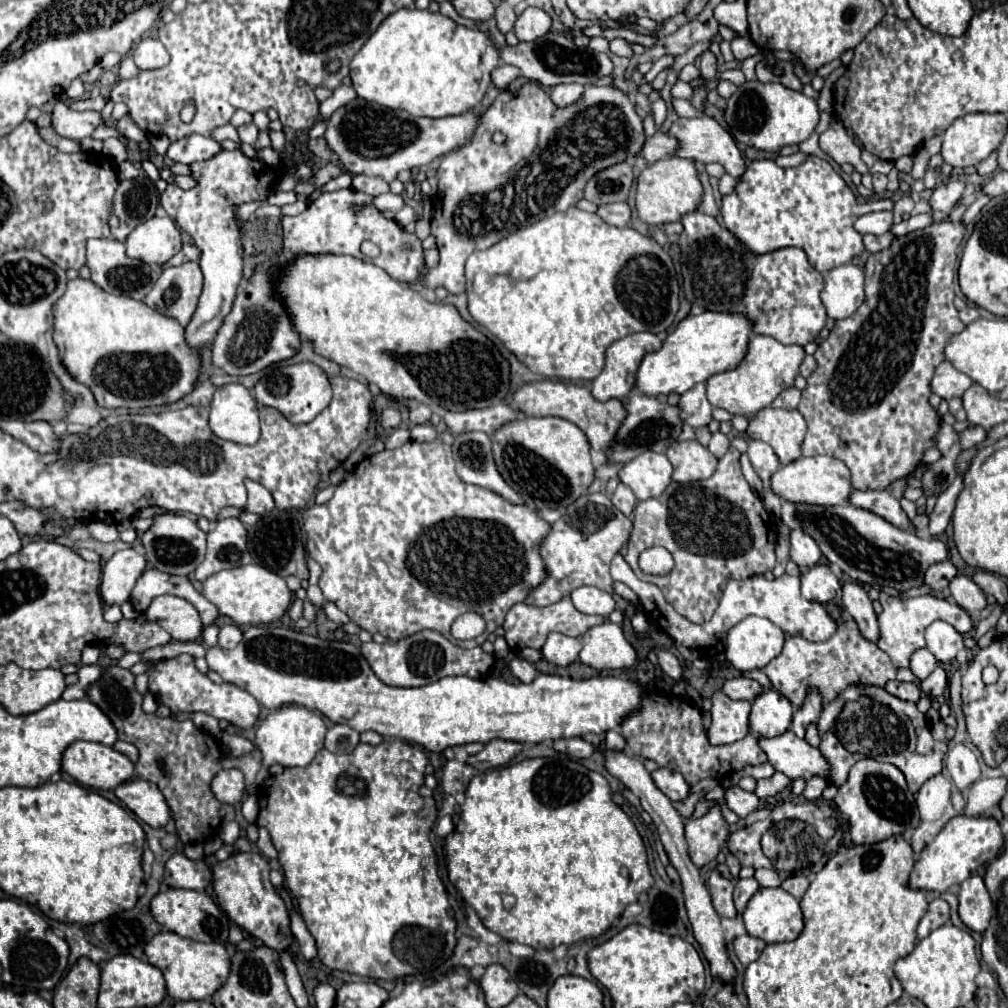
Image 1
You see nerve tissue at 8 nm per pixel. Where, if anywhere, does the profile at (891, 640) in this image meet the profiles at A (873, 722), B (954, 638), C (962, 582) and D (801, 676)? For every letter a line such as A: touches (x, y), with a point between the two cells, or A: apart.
A: apart
B: touches (945, 622)
C: touches (961, 607)
D: touches (887, 656)

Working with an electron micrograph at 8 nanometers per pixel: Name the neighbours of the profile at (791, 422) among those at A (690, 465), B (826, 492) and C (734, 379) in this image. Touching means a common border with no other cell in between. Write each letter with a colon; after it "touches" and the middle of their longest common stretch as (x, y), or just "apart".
A: apart
B: touches (791, 461)
C: touches (761, 409)

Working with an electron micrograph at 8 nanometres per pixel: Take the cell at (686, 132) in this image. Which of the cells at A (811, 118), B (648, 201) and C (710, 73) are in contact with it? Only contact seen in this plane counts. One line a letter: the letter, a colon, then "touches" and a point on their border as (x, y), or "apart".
A: touches (733, 138)
B: touches (684, 158)
C: apart

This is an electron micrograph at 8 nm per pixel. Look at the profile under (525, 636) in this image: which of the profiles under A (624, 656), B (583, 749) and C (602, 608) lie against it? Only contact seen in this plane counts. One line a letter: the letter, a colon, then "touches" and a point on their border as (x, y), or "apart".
A: touches (591, 626)
B: apart
C: touches (584, 612)

